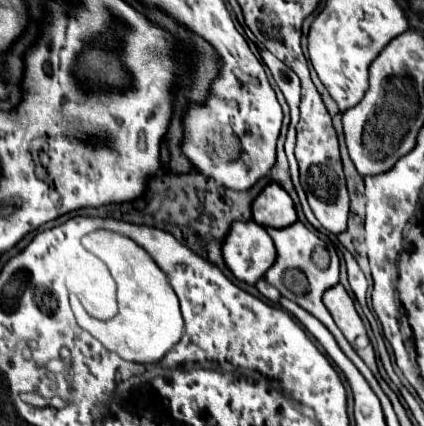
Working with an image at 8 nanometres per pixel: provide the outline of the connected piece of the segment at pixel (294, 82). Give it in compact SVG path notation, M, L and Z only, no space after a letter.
M263 48L259 54L261 54L263 62L267 64L267 68L271 70L273 80L281 88L281 92L283 92L289 108L291 108L291 124L289 124L289 134L287 136L293 138L293 130L295 130L297 120L299 120L299 94L301 94L299 78L295 76L295 72L289 66L285 66L281 60L277 60L275 56L271 56L267 48Z

